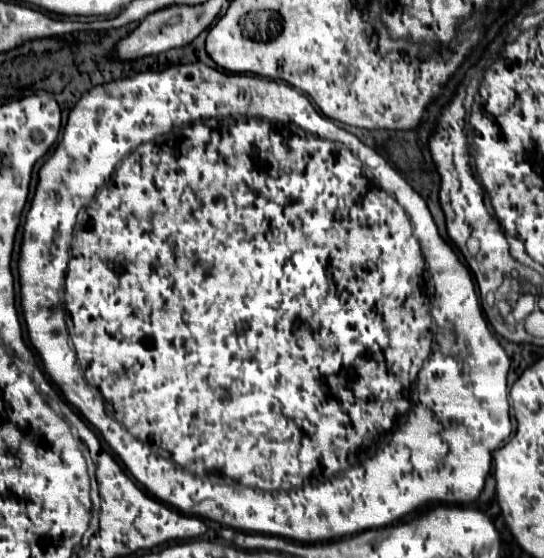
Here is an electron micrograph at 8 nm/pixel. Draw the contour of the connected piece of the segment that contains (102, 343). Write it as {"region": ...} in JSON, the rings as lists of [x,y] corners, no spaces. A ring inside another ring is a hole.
{"region":[[[180,64],[162,72],[140,72],[86,92],[70,112],[60,144],[40,168],[40,182],[24,224],[18,268],[28,336],[54,384],[98,428],[128,472],[154,498],[184,514],[296,542],[336,540],[368,528],[390,526],[424,506],[474,502],[484,488],[492,454],[512,432],[506,388],[510,358],[486,324],[470,270],[440,238],[426,202],[378,152],[322,116],[302,92],[284,82],[228,74],[204,64]],[[74,222],[76,238],[72,240]],[[416,230],[422,230],[424,244],[440,246],[430,246],[428,254],[422,254]],[[444,360],[448,360],[448,368],[440,368]],[[448,372],[472,376],[472,388],[480,396],[480,424],[472,432],[452,432],[456,424],[404,424],[404,414],[416,400],[418,376],[426,375],[424,384],[436,384]],[[280,490],[282,494],[260,494]]]}

